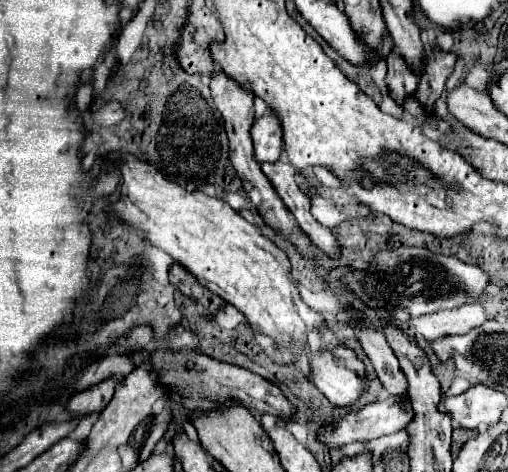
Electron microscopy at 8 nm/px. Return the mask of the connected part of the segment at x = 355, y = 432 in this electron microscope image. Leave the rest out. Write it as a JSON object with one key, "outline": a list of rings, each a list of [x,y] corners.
{"outline":[[[387,398],[385,402],[373,402],[357,412],[349,412],[345,416],[341,416],[337,422],[321,426],[317,430],[317,440],[327,446],[327,448],[341,448],[347,446],[351,442],[369,442],[373,438],[381,438],[393,432],[403,430],[403,426],[407,426],[413,420],[413,410],[407,404],[407,400],[401,398]]]}

